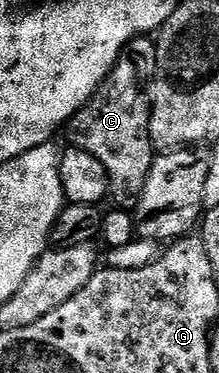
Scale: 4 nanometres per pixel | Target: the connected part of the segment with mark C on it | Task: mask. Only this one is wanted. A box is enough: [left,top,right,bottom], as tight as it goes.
[66,38,156,209]

